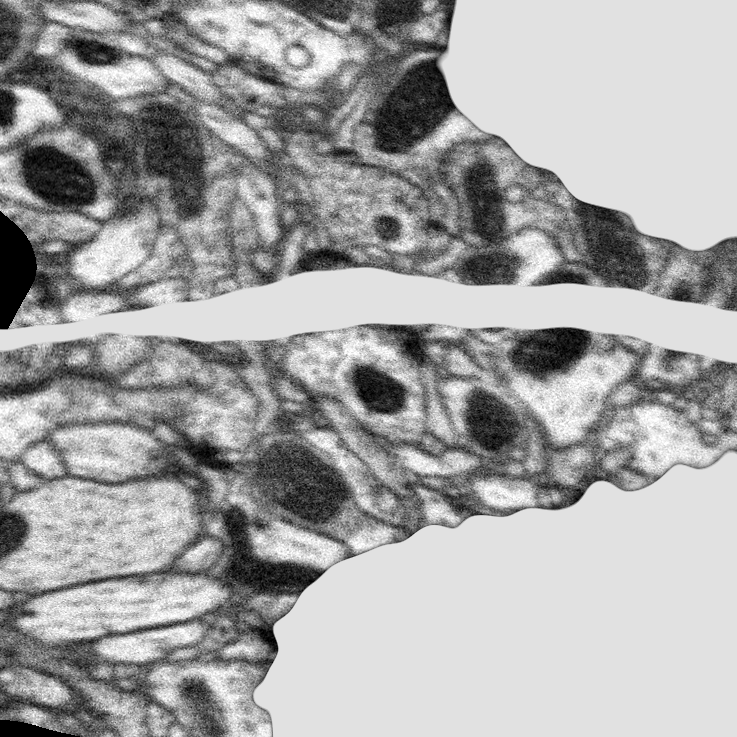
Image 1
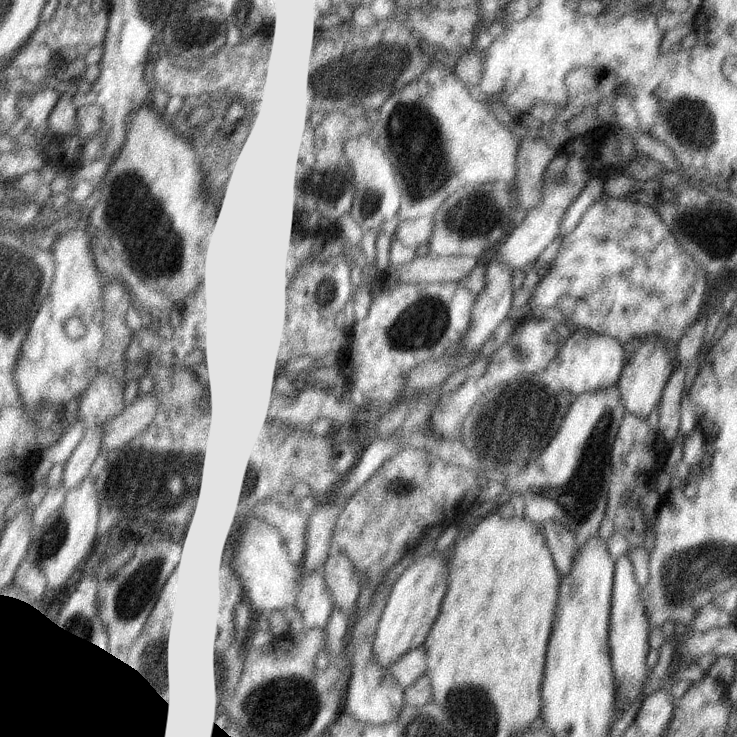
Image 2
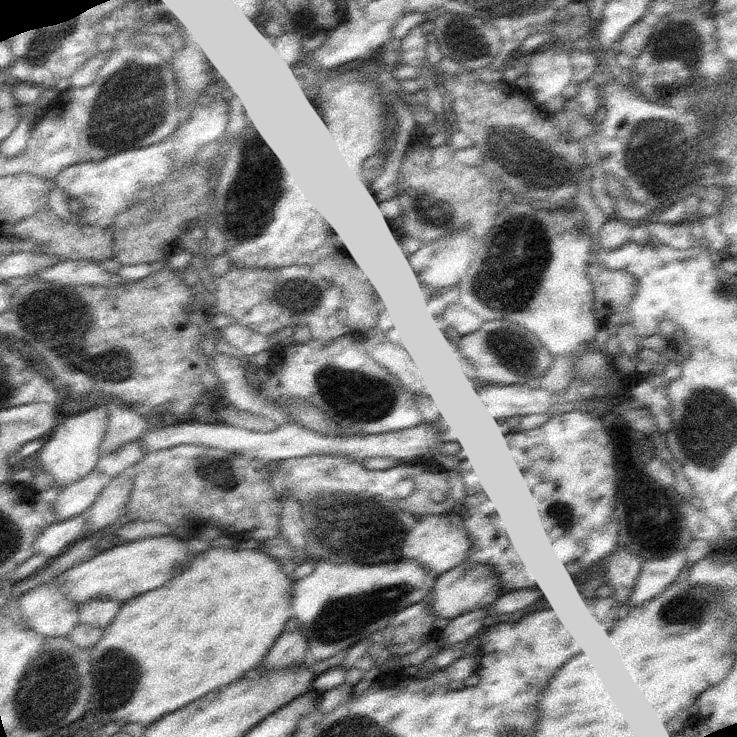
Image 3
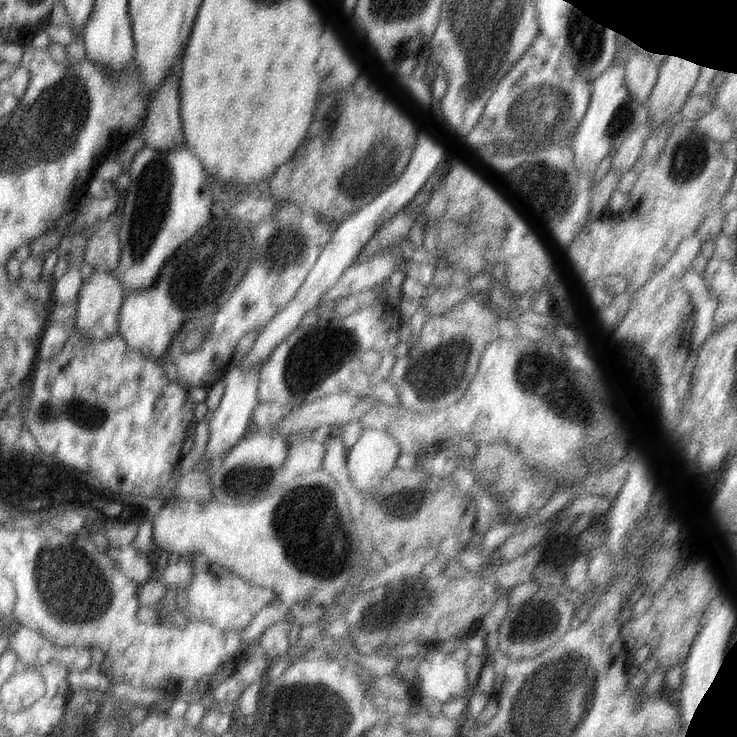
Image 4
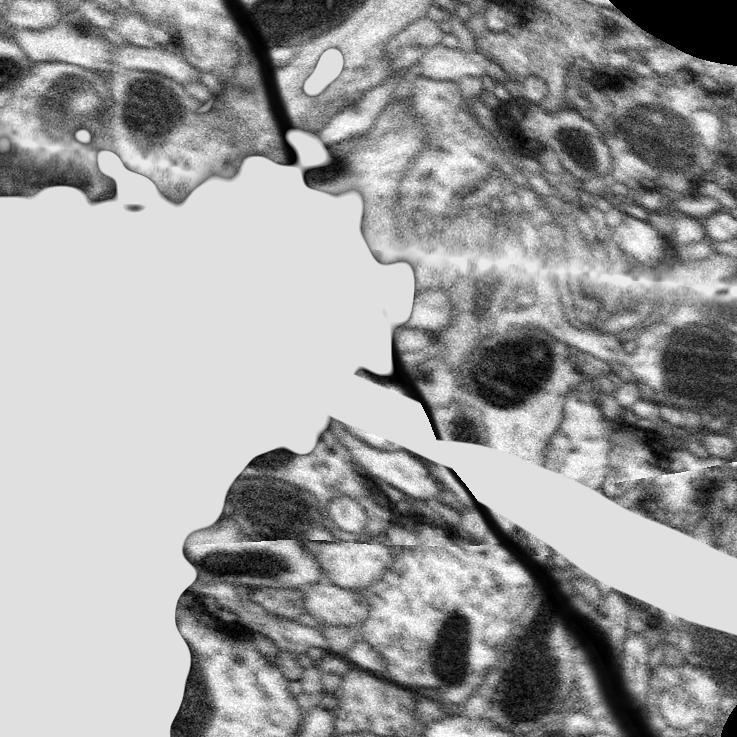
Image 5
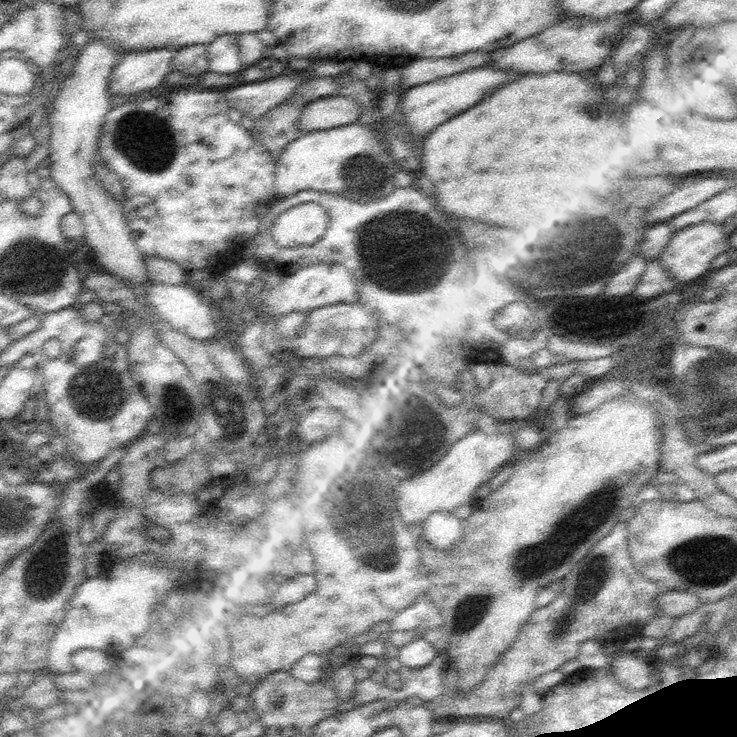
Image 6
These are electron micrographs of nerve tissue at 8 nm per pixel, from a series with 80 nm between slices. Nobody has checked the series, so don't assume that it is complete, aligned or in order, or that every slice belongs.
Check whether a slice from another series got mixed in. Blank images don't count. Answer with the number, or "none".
none

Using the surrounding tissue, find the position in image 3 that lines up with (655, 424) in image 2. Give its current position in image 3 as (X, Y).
(448, 624)

